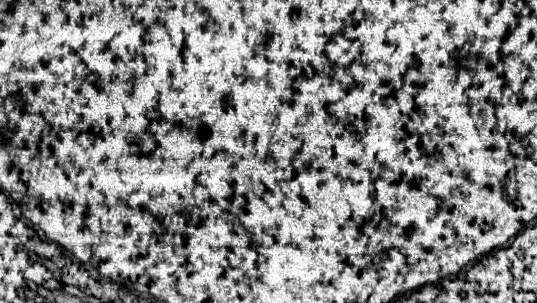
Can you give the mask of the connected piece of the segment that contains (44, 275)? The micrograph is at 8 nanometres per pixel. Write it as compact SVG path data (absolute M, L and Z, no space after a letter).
M37 262L35 265L35 269L27 269L27 273L23 275L23 277L27 277L27 281L33 281L37 284L43 284L46 279L51 277L50 272L47 269L43 269L43 265Z

